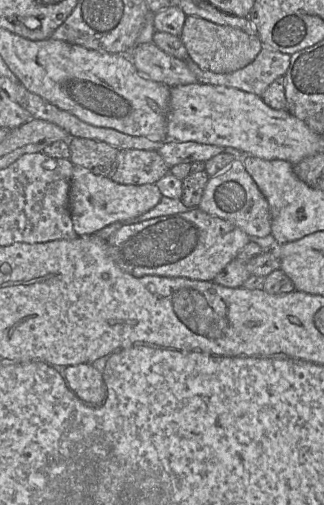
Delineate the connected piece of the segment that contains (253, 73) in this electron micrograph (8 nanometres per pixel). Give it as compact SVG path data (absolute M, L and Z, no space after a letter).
M263 45L256 58L245 67L231 73L215 73L200 68L193 60L184 60L198 82L234 87L261 96L278 77L285 75L290 55Z

